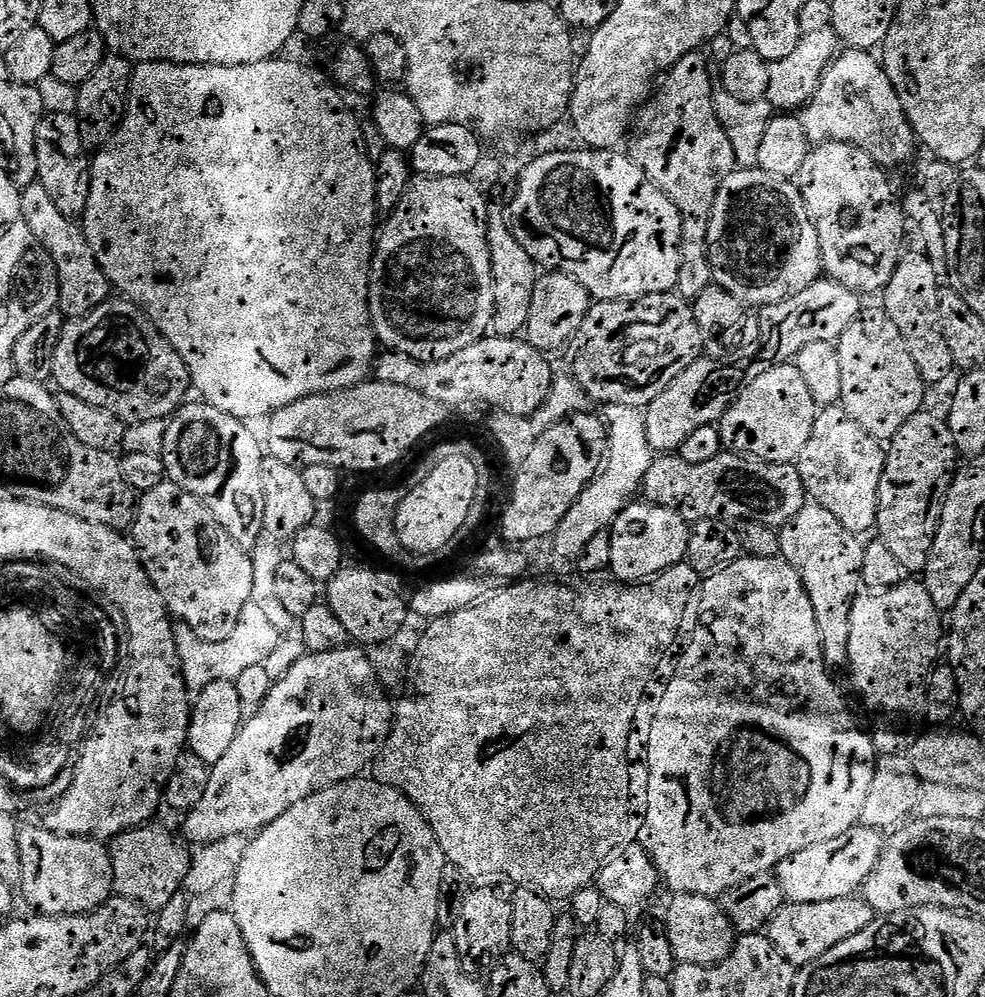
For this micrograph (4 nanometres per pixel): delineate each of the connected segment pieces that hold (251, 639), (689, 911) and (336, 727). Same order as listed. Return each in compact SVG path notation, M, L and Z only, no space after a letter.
M250 602L247 605L250 624L238 624L231 637L222 642L206 642L200 638L188 640L190 628L181 623L174 626L180 669L183 672L184 684L191 693L197 694L214 682L239 681L246 672L264 663L277 650L282 634L256 604Z
M676 894L668 904L668 913L662 916L664 925L668 927L670 946L674 946L677 961L682 964L720 964L736 946L738 933L732 927L730 918L724 913L723 907L713 897L698 894Z
M345 646L333 652L304 654L265 694L260 709L243 721L230 750L217 764L211 765L206 794L198 806L183 817L183 839L189 845L203 846L231 836L247 837L282 818L280 798L310 798L310 780L324 780L329 788L357 779L363 773L360 771L364 767L365 771L379 757L392 733L393 721L392 702L380 687L367 655L359 647Z

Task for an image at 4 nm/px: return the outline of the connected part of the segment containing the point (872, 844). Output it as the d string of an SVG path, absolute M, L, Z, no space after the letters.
M857 826L846 834L838 834L838 838L830 838L830 842L806 846L806 850L798 850L798 854L786 858L774 870L785 901L789 904L809 904L857 895L870 878L882 851L880 836L877 829Z

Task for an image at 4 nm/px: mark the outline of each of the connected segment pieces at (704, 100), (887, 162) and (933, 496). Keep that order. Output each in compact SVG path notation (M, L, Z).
M700 50L686 54L668 69L654 95L635 117L626 148L626 155L672 199L684 216L680 247L684 261L678 270L676 292L689 302L696 301L698 294L714 282L708 261L708 219L722 182L738 167L734 146L730 146L730 138L726 138L726 130L722 130L714 110L714 85L704 54Z
M845 49L829 64L815 95L801 111L803 128L811 143L827 143L830 140L841 141L864 153L877 167L886 170L904 165L912 156L916 147L915 132L905 117L901 100L890 82L881 61L873 53L856 49Z
M929 410L915 412L898 430L898 434L892 437L886 448L884 458L884 473L878 490L878 514L876 515L876 528L878 529L878 540L886 544L887 549L894 554L900 565L904 567L905 573L923 573L926 562L930 558L930 546L934 546L934 538L940 521L940 511L944 505L944 495L948 493L948 487L952 485L952 477L957 471L956 458L958 451L955 446L954 437L950 432L947 419L935 416Z

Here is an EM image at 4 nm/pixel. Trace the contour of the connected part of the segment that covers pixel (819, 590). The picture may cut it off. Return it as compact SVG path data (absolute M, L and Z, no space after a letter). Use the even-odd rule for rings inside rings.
M808 502L804 509L779 529L780 556L802 578L810 603L814 605L814 618L818 618L818 634L822 638L824 661L829 670L848 667L850 654L850 610L852 601L861 595L862 554L865 541L857 533L846 530L830 510Z

